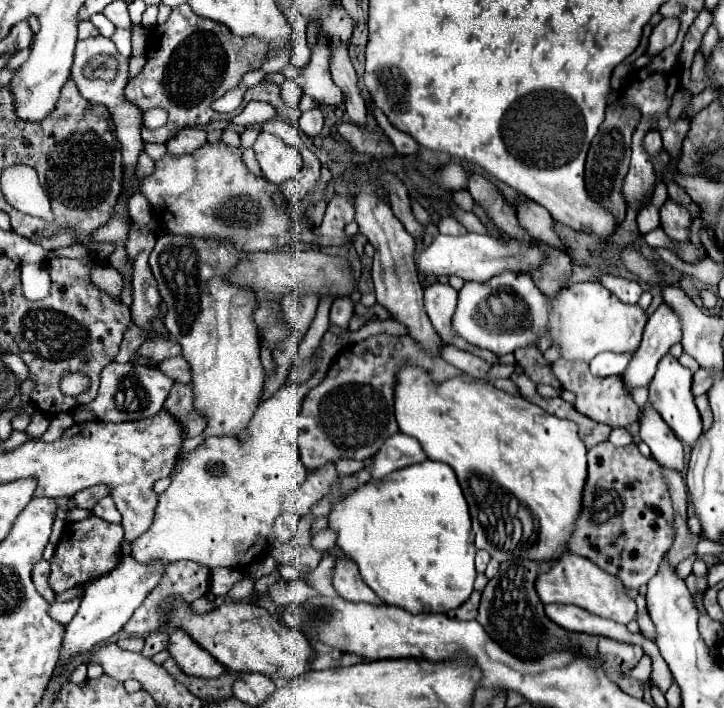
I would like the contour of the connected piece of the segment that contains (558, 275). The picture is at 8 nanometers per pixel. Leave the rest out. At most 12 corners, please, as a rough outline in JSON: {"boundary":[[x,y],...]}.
{"boundary":[[540,243],[550,261],[532,271],[536,285],[552,297],[566,287],[572,261],[566,253]]}

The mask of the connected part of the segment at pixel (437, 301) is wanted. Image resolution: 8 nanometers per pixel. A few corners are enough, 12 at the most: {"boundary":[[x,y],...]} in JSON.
{"boundary":[[432,281],[424,287],[424,307],[444,343],[480,355],[496,365],[498,357],[452,335],[450,317],[458,291]]}

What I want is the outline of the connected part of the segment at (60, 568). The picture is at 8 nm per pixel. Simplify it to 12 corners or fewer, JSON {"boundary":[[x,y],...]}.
{"boundary":[[68,523],[50,559],[50,587],[90,583],[122,561],[122,525]]}

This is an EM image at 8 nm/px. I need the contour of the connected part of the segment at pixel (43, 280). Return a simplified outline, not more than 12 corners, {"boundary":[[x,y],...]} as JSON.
{"boundary":[[22,265],[22,289],[30,301],[50,293],[48,267]]}

